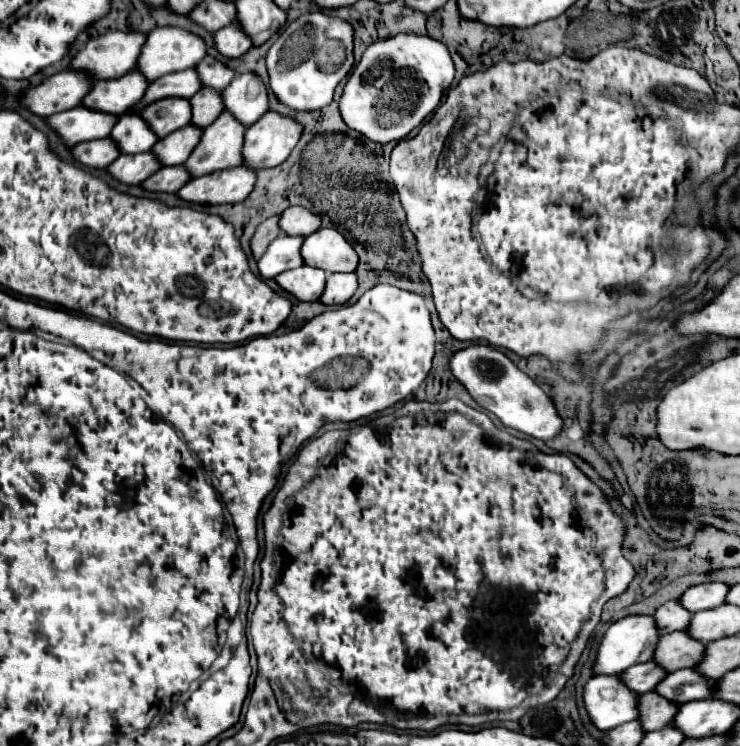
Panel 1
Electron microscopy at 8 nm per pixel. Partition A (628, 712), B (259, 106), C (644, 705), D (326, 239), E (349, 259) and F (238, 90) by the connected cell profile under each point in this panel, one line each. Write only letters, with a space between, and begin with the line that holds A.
A
B F
C
D E

